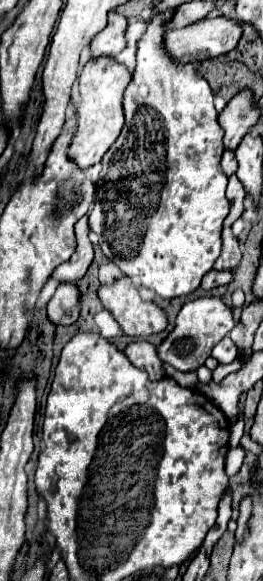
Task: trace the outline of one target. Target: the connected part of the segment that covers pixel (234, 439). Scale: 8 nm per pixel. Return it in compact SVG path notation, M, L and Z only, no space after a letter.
M243 394L239 398L239 416L237 416L237 422L231 426L231 446L237 446L239 438L243 436L243 406L245 406L245 396L247 394Z

